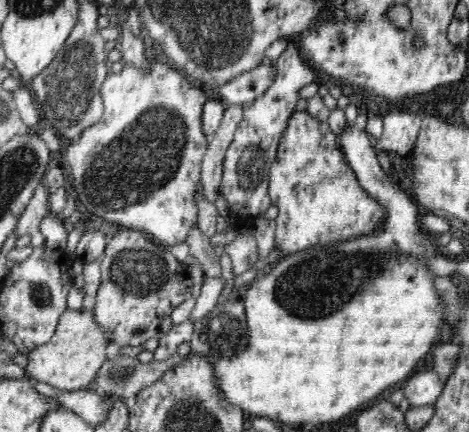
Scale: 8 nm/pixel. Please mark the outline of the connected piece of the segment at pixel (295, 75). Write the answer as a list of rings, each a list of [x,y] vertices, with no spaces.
[[[289,40],[287,49],[273,63],[275,67],[275,81],[267,89],[265,95],[253,100],[250,107],[244,109],[241,119],[233,136],[231,146],[226,152],[223,161],[223,173],[220,185],[220,195],[227,200],[231,222],[248,222],[259,219],[271,205],[271,196],[268,192],[269,173],[271,163],[276,154],[287,129],[287,119],[295,109],[299,99],[299,91],[307,85],[314,83],[316,76],[313,69],[309,69],[305,60],[299,57],[299,51]]]

